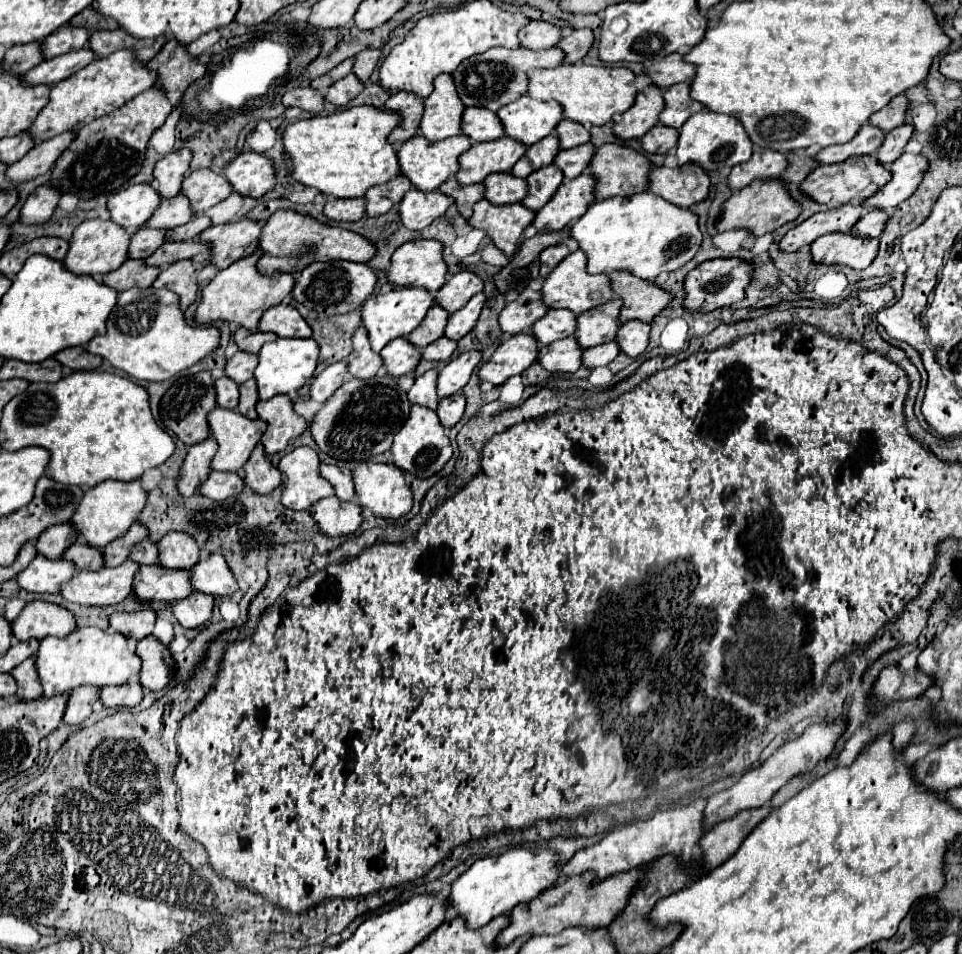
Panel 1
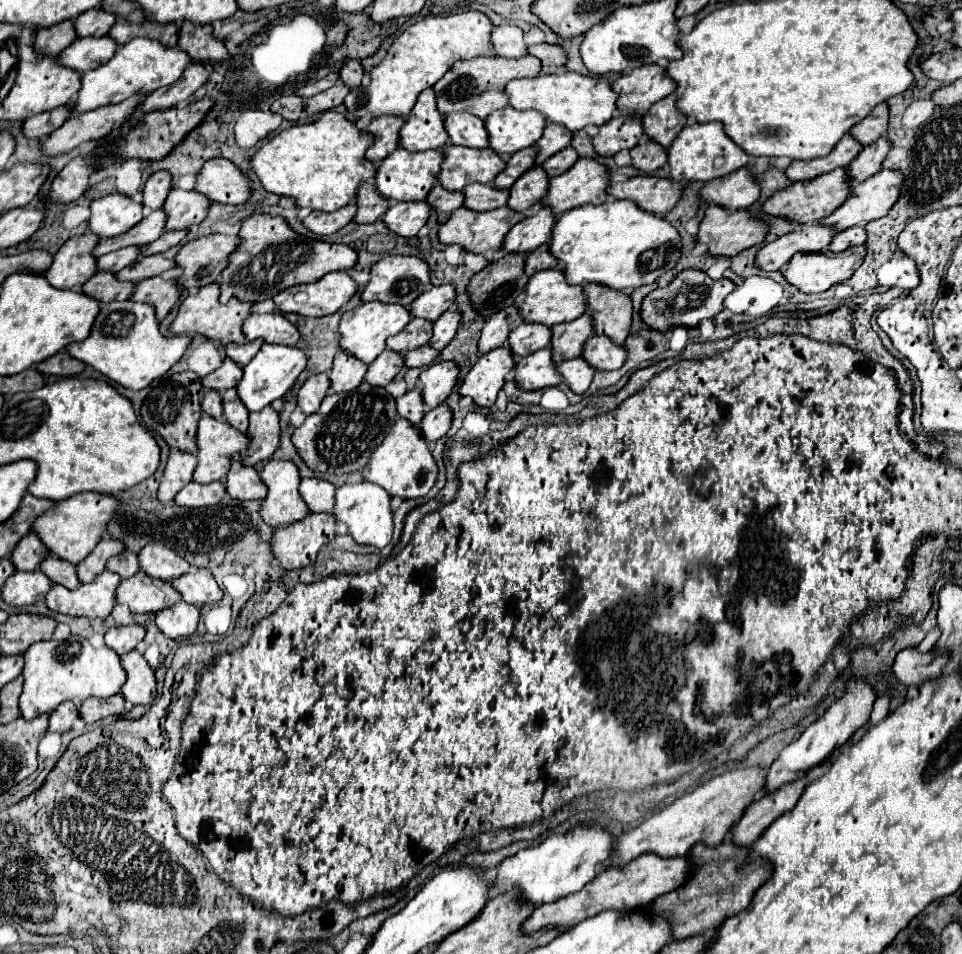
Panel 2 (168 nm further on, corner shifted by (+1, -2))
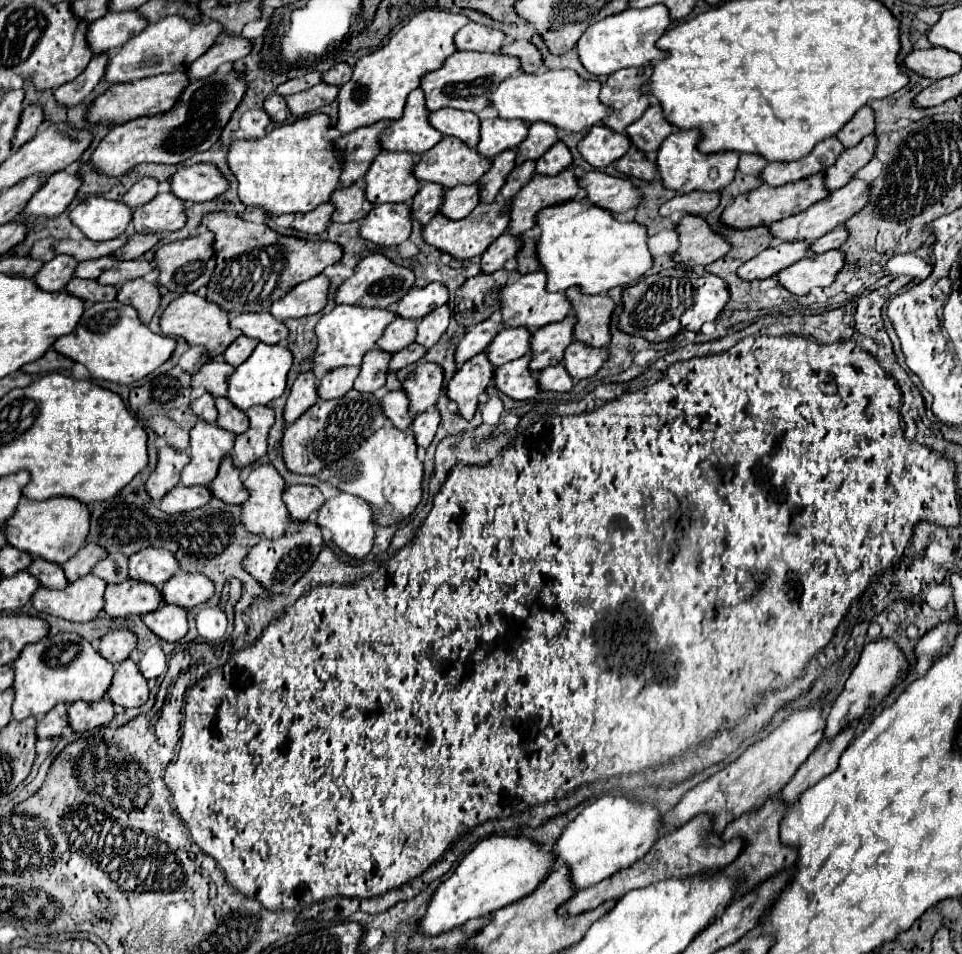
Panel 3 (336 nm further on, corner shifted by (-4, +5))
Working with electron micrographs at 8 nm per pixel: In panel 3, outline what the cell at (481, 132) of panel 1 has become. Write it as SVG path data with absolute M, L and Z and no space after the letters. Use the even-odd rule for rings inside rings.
M443 108L429 114L429 124L437 128L443 136L455 136L465 142L465 146L475 148L479 140L479 118L473 112Z

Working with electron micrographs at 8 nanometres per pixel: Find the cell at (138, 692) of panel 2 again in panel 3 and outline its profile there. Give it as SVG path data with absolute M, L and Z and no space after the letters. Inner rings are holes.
M127 658L125 662L119 664L113 676L113 684L109 686L107 696L111 698L113 704L123 706L123 708L135 708L143 706L149 698L149 688L147 680L141 676L139 666Z

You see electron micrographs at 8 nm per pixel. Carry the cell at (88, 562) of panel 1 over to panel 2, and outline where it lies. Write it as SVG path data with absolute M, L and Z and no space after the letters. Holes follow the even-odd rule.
M50 555L42 561L40 569L54 581L68 589L74 589L80 585L80 577L76 575L74 563L64 563L64 559L56 559L56 555Z

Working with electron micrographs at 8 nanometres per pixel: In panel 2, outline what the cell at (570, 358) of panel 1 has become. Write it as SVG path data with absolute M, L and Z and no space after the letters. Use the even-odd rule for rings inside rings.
M548 347L518 359L514 371L514 379L522 389L546 389L564 381L562 375L556 375L556 363L552 363L552 351Z

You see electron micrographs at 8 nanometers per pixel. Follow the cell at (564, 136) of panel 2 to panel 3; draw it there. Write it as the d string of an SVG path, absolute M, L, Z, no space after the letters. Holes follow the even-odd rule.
M545 122L531 124L527 138L517 146L517 164L525 160L537 160L539 156L543 156L557 142L555 132L557 128L553 128L551 124Z

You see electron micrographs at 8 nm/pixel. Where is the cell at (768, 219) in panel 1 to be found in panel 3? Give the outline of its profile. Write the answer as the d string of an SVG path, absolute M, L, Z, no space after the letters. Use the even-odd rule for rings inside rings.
M683 216L677 222L679 248L673 252L677 264L707 266L729 252L729 244L715 234L701 216Z

